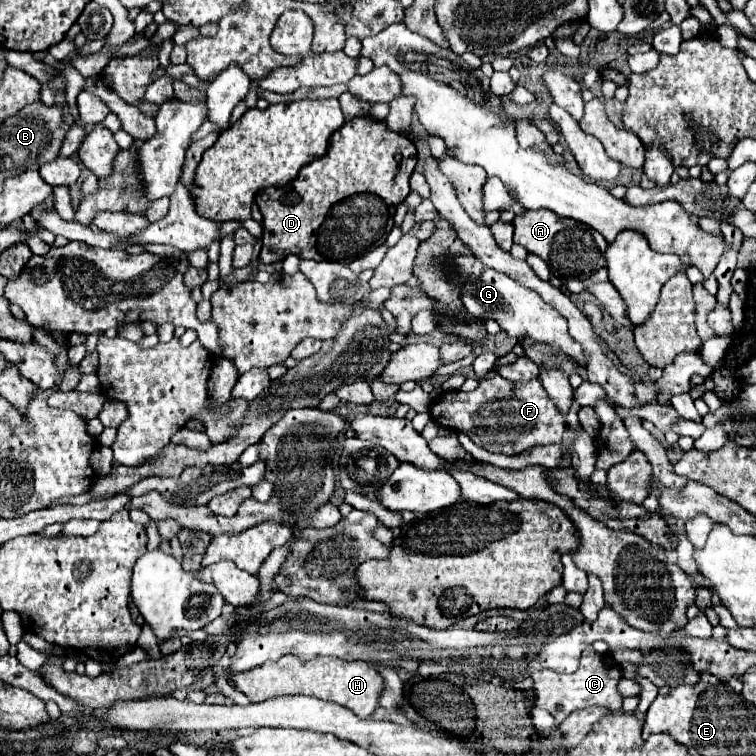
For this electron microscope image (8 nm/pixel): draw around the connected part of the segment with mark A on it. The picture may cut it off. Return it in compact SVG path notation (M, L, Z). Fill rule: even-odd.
M540 209L540 211L526 211L522 215L516 215L514 229L516 229L514 243L542 257L550 265L552 275L564 281L566 279L588 279L598 269L598 259L600 259L600 267L606 267L604 251L608 243L596 229L590 229L584 223L578 223L574 219L562 219L552 211ZM564 237L566 237L566 245L564 245Z

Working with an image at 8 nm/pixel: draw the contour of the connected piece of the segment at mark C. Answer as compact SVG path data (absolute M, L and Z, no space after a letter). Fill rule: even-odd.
M588 647L582 653L578 671L574 671L570 675L554 673L550 669L542 669L542 671L534 671L530 677L534 679L534 691L538 695L536 707L540 707L540 709L548 711L550 715L554 715L554 719L558 723L562 723L572 711L586 709L590 705L606 707L614 713L622 709L622 695L618 691L618 681L622 679L622 667L608 653L600 655L592 647Z

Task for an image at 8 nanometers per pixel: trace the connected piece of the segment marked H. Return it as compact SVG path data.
M284 655L278 661L268 661L256 669L234 673L228 683L242 691L250 701L266 701L278 695L310 695L316 699L326 699L332 703L338 703L350 711L354 711L358 717L366 719L378 709L378 699L384 691L384 679L366 661L344 661L338 657L316 657L310 661L302 661L292 655Z

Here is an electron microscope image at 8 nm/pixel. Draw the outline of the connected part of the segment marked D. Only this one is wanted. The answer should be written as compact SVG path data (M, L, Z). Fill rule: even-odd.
M372 117L346 121L344 127L332 133L324 157L302 167L298 177L286 187L268 187L256 195L256 205L264 217L262 251L258 259L262 263L276 263L294 253L300 259L326 261L318 251L318 233L332 207L358 193L378 195L386 205L398 207L410 193L408 179L414 167L416 147L408 137L386 129L384 121Z

